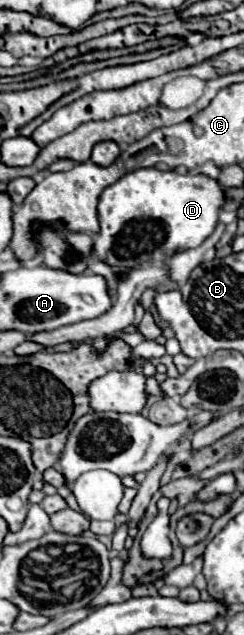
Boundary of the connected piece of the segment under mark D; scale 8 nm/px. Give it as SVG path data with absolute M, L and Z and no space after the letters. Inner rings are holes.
M137 169L121 177L117 183L109 185L99 197L99 233L93 245L93 257L107 263L109 267L131 269L137 263L161 263L165 257L173 257L177 251L199 247L215 229L219 209L223 207L225 195L215 179L205 175L179 175L175 171Z

